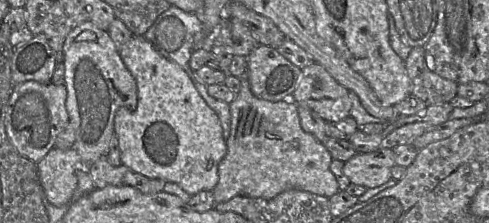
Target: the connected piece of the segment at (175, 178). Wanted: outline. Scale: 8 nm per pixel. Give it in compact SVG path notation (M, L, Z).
M133 36L129 41L119 46L119 53L124 64L136 80L138 98L137 108L135 111L130 111L126 107L120 107L116 111L114 117L114 131L115 137L119 141L122 165L129 167L134 172L146 177L159 178L165 180L166 182L176 183L191 196L196 195L200 191L204 190L213 191L219 180L218 165L227 153L227 143L223 137L223 129L216 112L208 106L206 101L200 95L197 88L195 87L193 80L187 74L187 72L177 63L162 56L155 49L152 43L148 41L144 36Z

